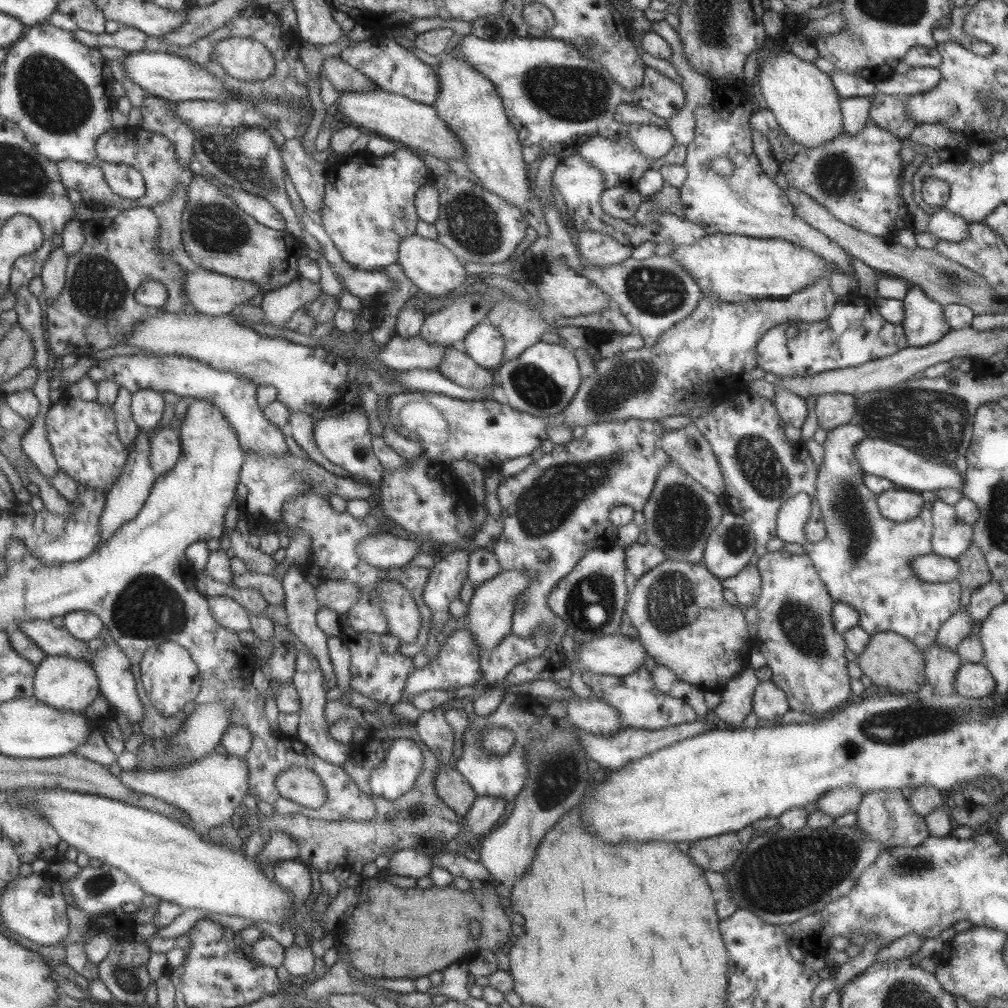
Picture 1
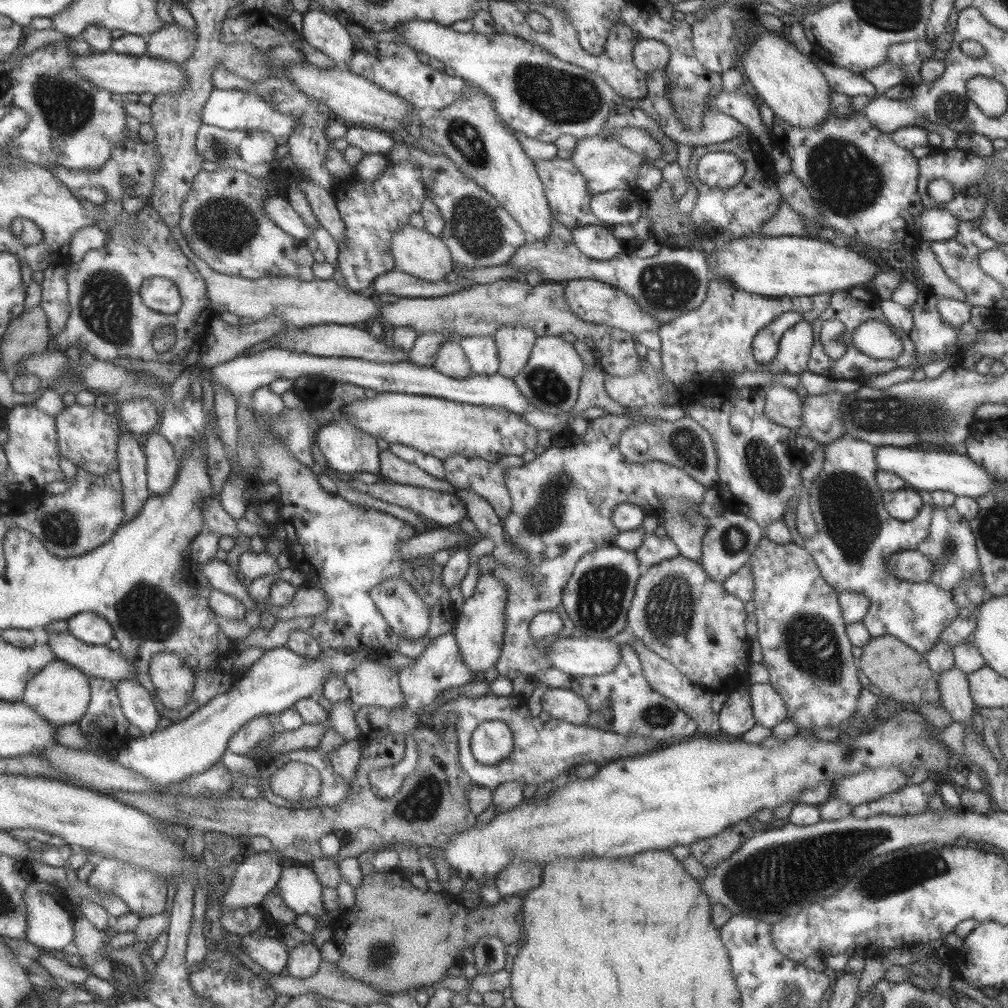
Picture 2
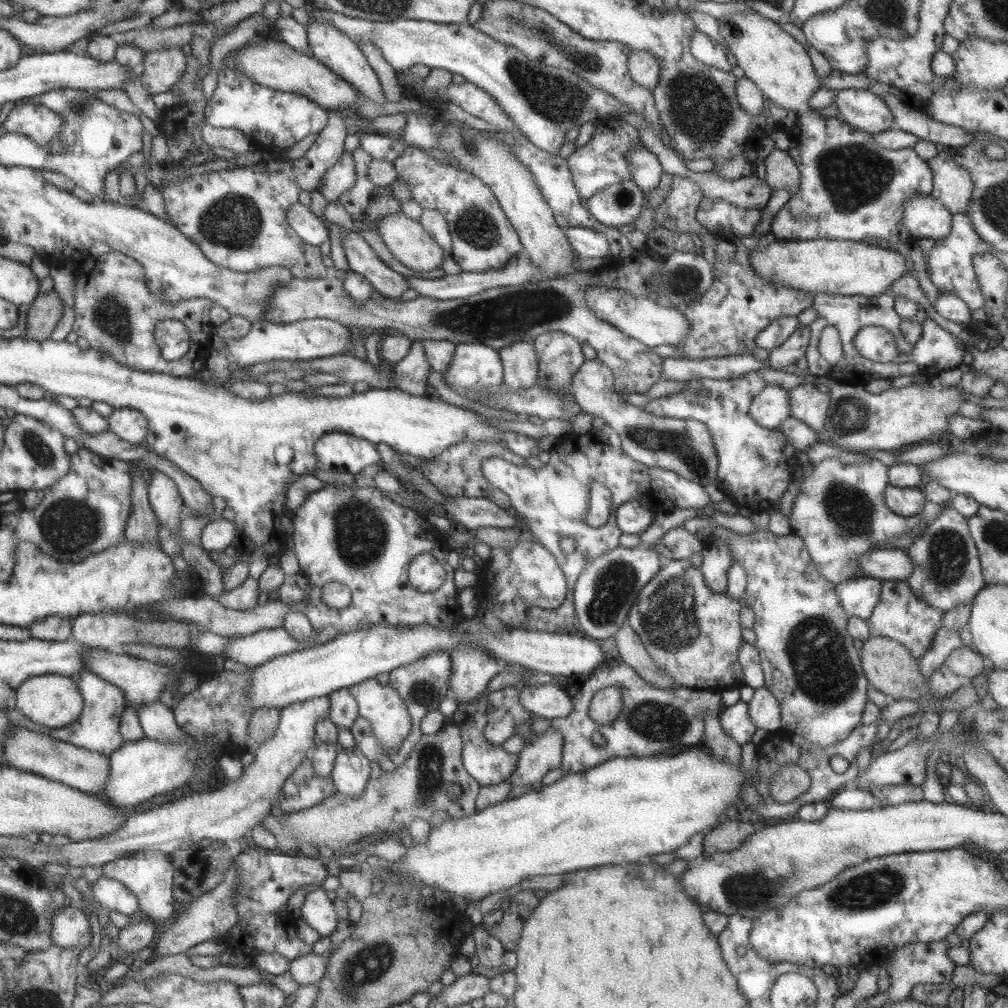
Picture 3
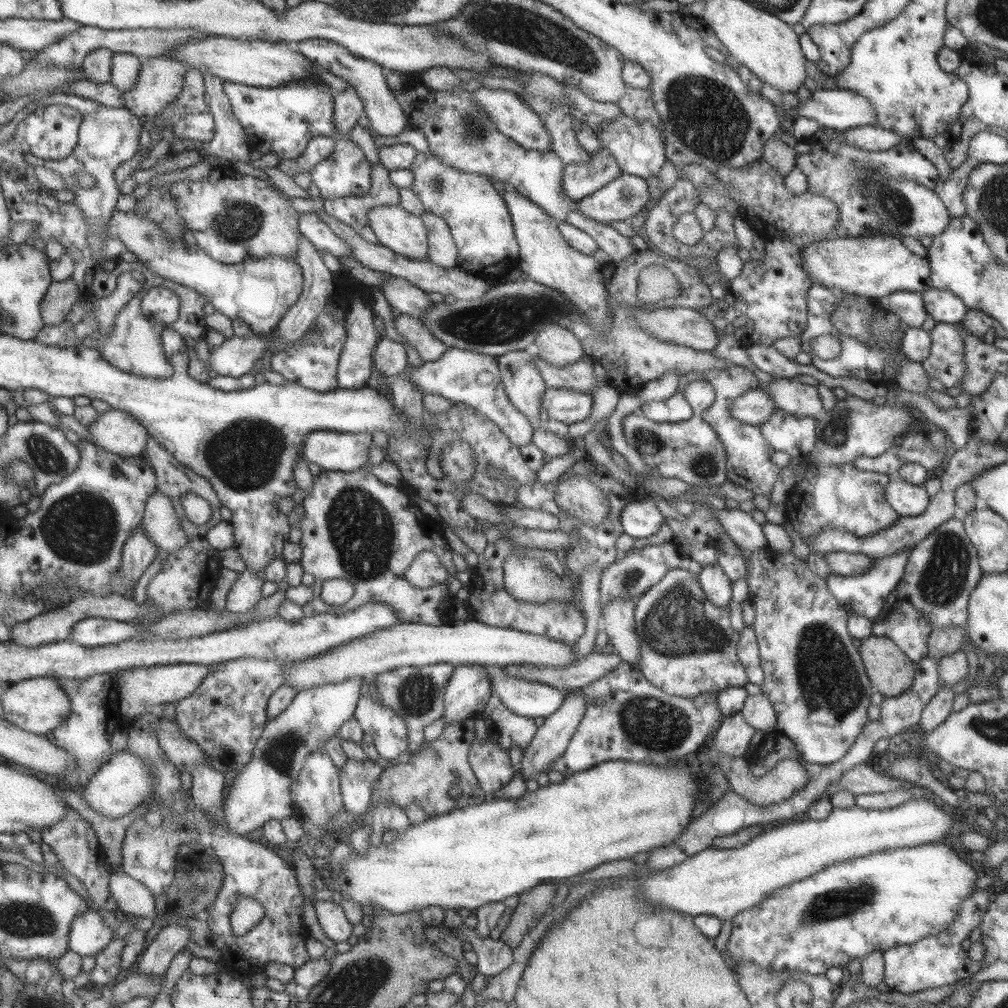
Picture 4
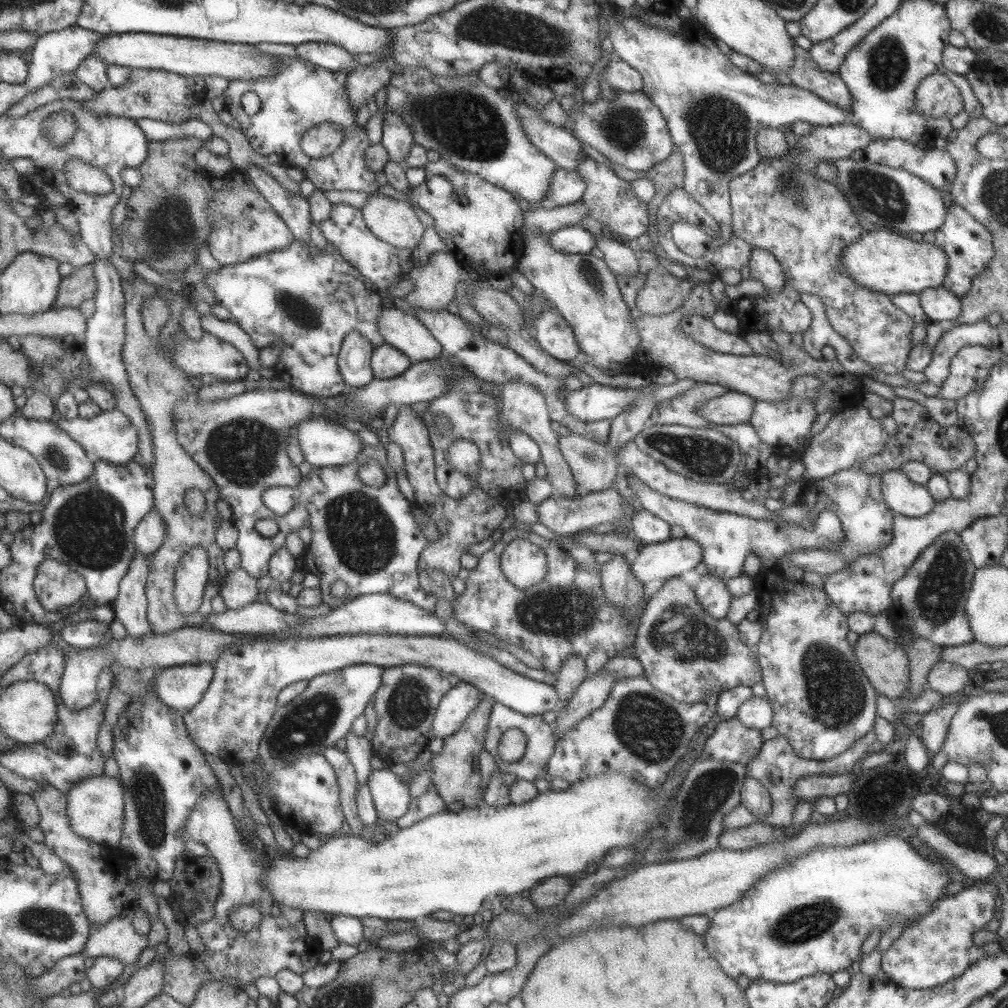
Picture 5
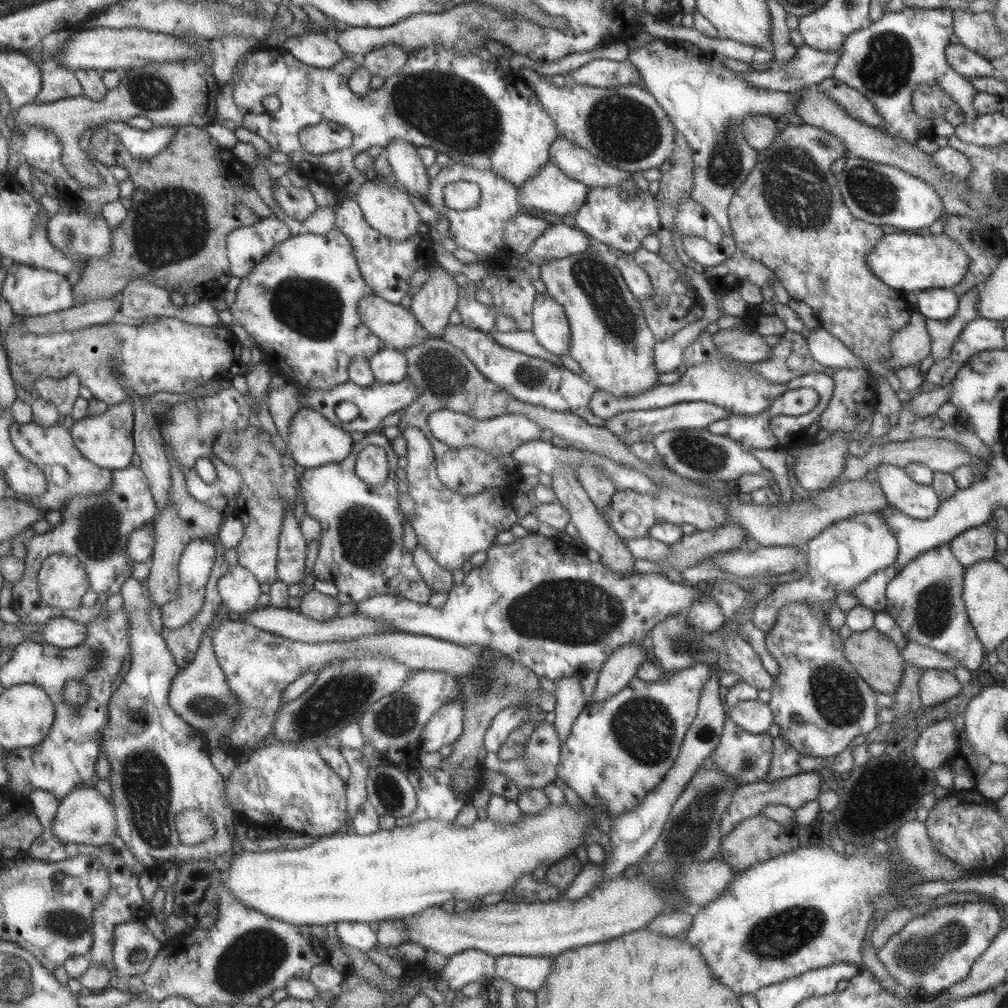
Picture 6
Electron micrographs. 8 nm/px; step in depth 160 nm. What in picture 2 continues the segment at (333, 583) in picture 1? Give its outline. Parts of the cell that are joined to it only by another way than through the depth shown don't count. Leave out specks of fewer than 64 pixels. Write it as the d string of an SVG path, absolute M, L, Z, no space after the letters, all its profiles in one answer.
M305 584L297 586L292 601L287 606L273 608L276 620L287 620L294 616L318 616L329 606L330 600L320 588Z

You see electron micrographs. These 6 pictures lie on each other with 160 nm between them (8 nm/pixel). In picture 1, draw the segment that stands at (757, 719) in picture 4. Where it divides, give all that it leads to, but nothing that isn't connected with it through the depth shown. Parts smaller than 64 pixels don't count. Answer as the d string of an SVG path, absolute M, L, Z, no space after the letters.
M758 681L752 699L752 710L758 718L778 720L790 709L785 693L771 681Z

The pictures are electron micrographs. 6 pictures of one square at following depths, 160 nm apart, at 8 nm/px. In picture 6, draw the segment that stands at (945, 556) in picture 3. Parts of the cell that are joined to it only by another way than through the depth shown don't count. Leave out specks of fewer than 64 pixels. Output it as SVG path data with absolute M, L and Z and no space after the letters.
M947 543L921 553L887 583L884 610L894 618L907 642L948 654L961 667L975 671L986 654L969 624L962 599L965 569Z

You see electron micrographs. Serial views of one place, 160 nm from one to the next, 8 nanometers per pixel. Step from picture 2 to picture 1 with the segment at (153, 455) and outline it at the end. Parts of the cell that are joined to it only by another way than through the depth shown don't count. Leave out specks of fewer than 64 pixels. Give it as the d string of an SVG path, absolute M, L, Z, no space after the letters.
M161 426L150 432L149 462L155 476L171 471L180 455L180 436L178 429Z

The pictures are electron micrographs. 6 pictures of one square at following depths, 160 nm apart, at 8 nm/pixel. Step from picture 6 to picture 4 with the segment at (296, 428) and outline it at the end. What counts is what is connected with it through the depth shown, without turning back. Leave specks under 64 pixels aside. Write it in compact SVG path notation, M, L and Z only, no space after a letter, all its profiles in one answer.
M317 430L304 440L302 456L321 470L353 472L368 466L371 434Z

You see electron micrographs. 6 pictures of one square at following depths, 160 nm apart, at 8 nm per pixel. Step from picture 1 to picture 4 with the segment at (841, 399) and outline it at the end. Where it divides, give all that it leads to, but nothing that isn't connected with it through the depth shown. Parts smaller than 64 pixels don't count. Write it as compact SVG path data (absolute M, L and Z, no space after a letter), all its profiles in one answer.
M797 377L776 378L766 385L759 385L767 392L777 409L793 416L816 418L822 411L821 398L817 388L801 384Z

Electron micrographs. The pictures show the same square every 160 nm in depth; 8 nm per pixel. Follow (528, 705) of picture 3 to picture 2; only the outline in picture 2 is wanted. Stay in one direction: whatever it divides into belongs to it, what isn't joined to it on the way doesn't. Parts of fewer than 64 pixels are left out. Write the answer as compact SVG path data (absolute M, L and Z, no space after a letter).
M547 688L541 695L540 704L543 712L553 718L571 724L589 724L589 705L569 688Z

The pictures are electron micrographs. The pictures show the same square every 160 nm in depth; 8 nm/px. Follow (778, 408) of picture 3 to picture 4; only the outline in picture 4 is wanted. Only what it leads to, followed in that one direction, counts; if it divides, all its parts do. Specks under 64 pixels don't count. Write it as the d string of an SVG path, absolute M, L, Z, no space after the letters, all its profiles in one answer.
M761 388L747 390L731 403L731 416L740 423L759 426L776 411L776 406L767 392Z

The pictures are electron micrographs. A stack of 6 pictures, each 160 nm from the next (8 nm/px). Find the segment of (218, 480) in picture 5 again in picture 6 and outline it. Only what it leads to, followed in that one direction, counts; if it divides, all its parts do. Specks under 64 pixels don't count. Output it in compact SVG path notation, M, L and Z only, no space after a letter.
M251 422L244 429L220 430L219 434L214 436L210 451L213 456L212 460L216 464L236 468L240 474L240 485L237 491L239 505L232 512L232 515L238 518L243 525L243 536L235 546L237 565L251 572L257 582L270 585L278 580L276 575L278 537L281 533L284 514L286 514L286 510L292 510L293 504L295 504L298 474L293 466L296 462L289 454L279 455L277 448L273 446L271 435L261 428L258 429L256 424Z

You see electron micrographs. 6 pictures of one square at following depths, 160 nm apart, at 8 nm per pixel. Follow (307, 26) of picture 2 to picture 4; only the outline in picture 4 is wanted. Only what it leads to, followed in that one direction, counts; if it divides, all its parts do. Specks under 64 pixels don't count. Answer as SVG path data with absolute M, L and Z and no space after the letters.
M320 38L300 40L293 47L301 56L316 62L320 67L342 78L349 86L353 87L355 94L363 103L363 114L368 118L369 128L373 135L394 137L409 124L409 120L394 97L394 92L389 90L379 64L359 56L353 56L344 46Z

